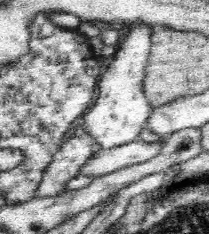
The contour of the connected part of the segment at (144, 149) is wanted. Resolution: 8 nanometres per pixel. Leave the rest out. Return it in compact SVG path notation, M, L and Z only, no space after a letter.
M141 139L130 141L112 148L95 145L95 152L79 167L78 175L83 177L101 177L119 169L150 161L161 151L158 141L143 142Z

